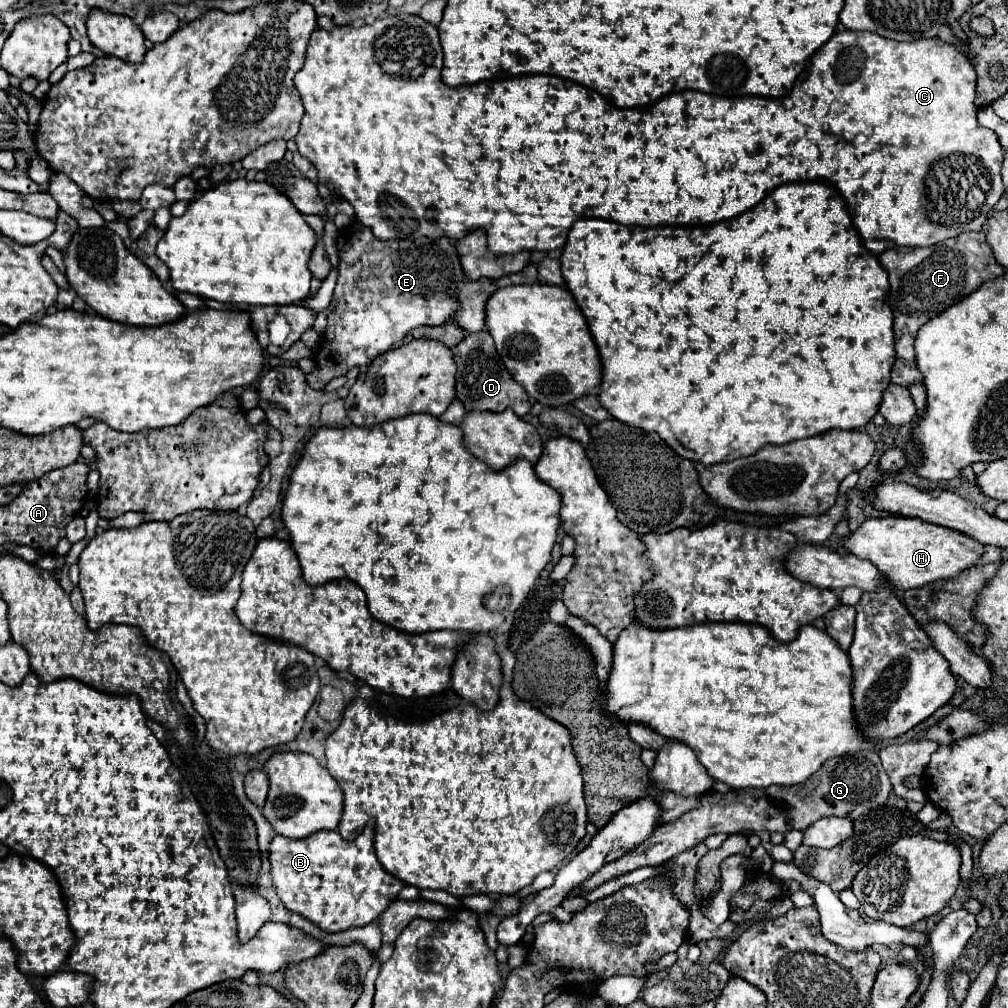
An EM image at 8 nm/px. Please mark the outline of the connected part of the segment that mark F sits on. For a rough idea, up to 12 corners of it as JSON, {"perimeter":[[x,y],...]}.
{"perimeter":[[984,231],[892,247],[892,383],[924,381],[916,331],[1004,275]]}

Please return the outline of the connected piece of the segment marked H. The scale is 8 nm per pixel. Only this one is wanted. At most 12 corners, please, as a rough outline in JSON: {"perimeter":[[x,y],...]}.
{"perimeter":[[916,517],[868,519],[842,545],[916,589],[986,547]]}

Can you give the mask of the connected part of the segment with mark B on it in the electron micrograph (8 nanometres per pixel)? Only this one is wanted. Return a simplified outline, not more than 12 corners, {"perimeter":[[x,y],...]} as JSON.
{"perimeter":[[374,827],[276,835],[282,903],[324,931],[372,923],[406,887]]}

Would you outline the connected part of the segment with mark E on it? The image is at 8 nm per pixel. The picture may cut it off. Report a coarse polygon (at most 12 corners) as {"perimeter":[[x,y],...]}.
{"perimeter":[[338,235],[314,389],[460,309],[450,239]]}

